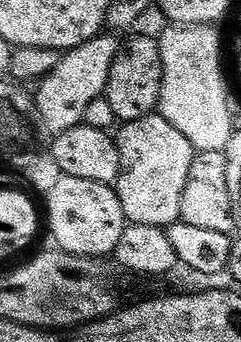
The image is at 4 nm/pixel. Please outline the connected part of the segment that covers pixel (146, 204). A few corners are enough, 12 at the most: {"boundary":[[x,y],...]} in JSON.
{"boundary":[[162,116],[123,127],[133,226],[180,221],[198,152]]}

